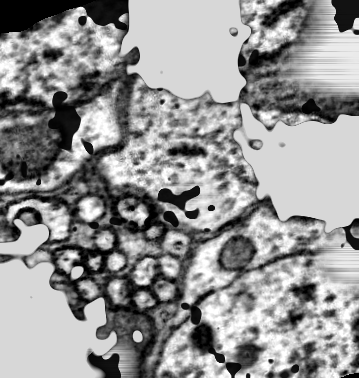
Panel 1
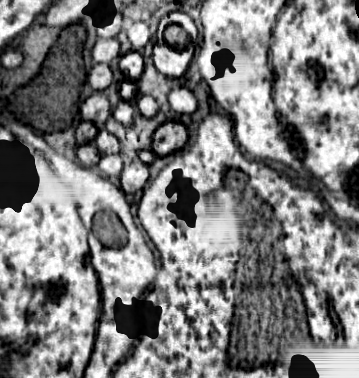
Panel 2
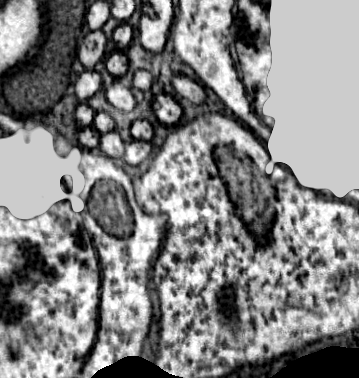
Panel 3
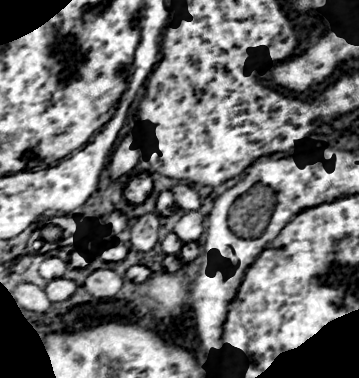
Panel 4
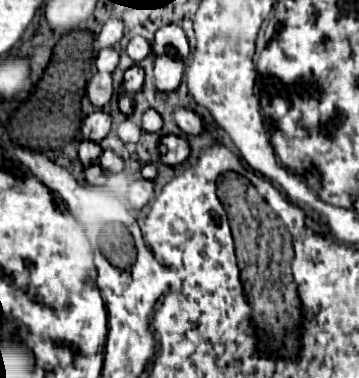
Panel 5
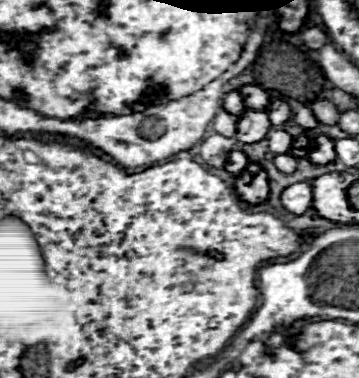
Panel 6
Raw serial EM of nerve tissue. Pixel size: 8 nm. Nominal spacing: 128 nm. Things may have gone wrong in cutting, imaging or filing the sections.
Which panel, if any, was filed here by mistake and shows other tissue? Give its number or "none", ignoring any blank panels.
none

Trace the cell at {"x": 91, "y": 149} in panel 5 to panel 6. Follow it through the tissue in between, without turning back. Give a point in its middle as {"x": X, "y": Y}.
{"x": 253, "y": 98}

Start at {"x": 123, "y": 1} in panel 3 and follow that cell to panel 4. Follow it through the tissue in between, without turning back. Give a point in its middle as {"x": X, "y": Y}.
{"x": 51, "y": 268}

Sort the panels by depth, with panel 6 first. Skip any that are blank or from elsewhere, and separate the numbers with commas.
6, 1, 2, 5, 3, 4

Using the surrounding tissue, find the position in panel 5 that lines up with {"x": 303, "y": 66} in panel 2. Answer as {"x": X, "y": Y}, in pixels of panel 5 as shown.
{"x": 299, "y": 75}

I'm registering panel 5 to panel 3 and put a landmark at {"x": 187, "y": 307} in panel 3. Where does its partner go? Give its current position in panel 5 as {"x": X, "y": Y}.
{"x": 190, "y": 350}

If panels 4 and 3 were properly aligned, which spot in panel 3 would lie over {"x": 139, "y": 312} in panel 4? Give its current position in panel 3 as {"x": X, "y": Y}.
{"x": 55, "y": 68}

